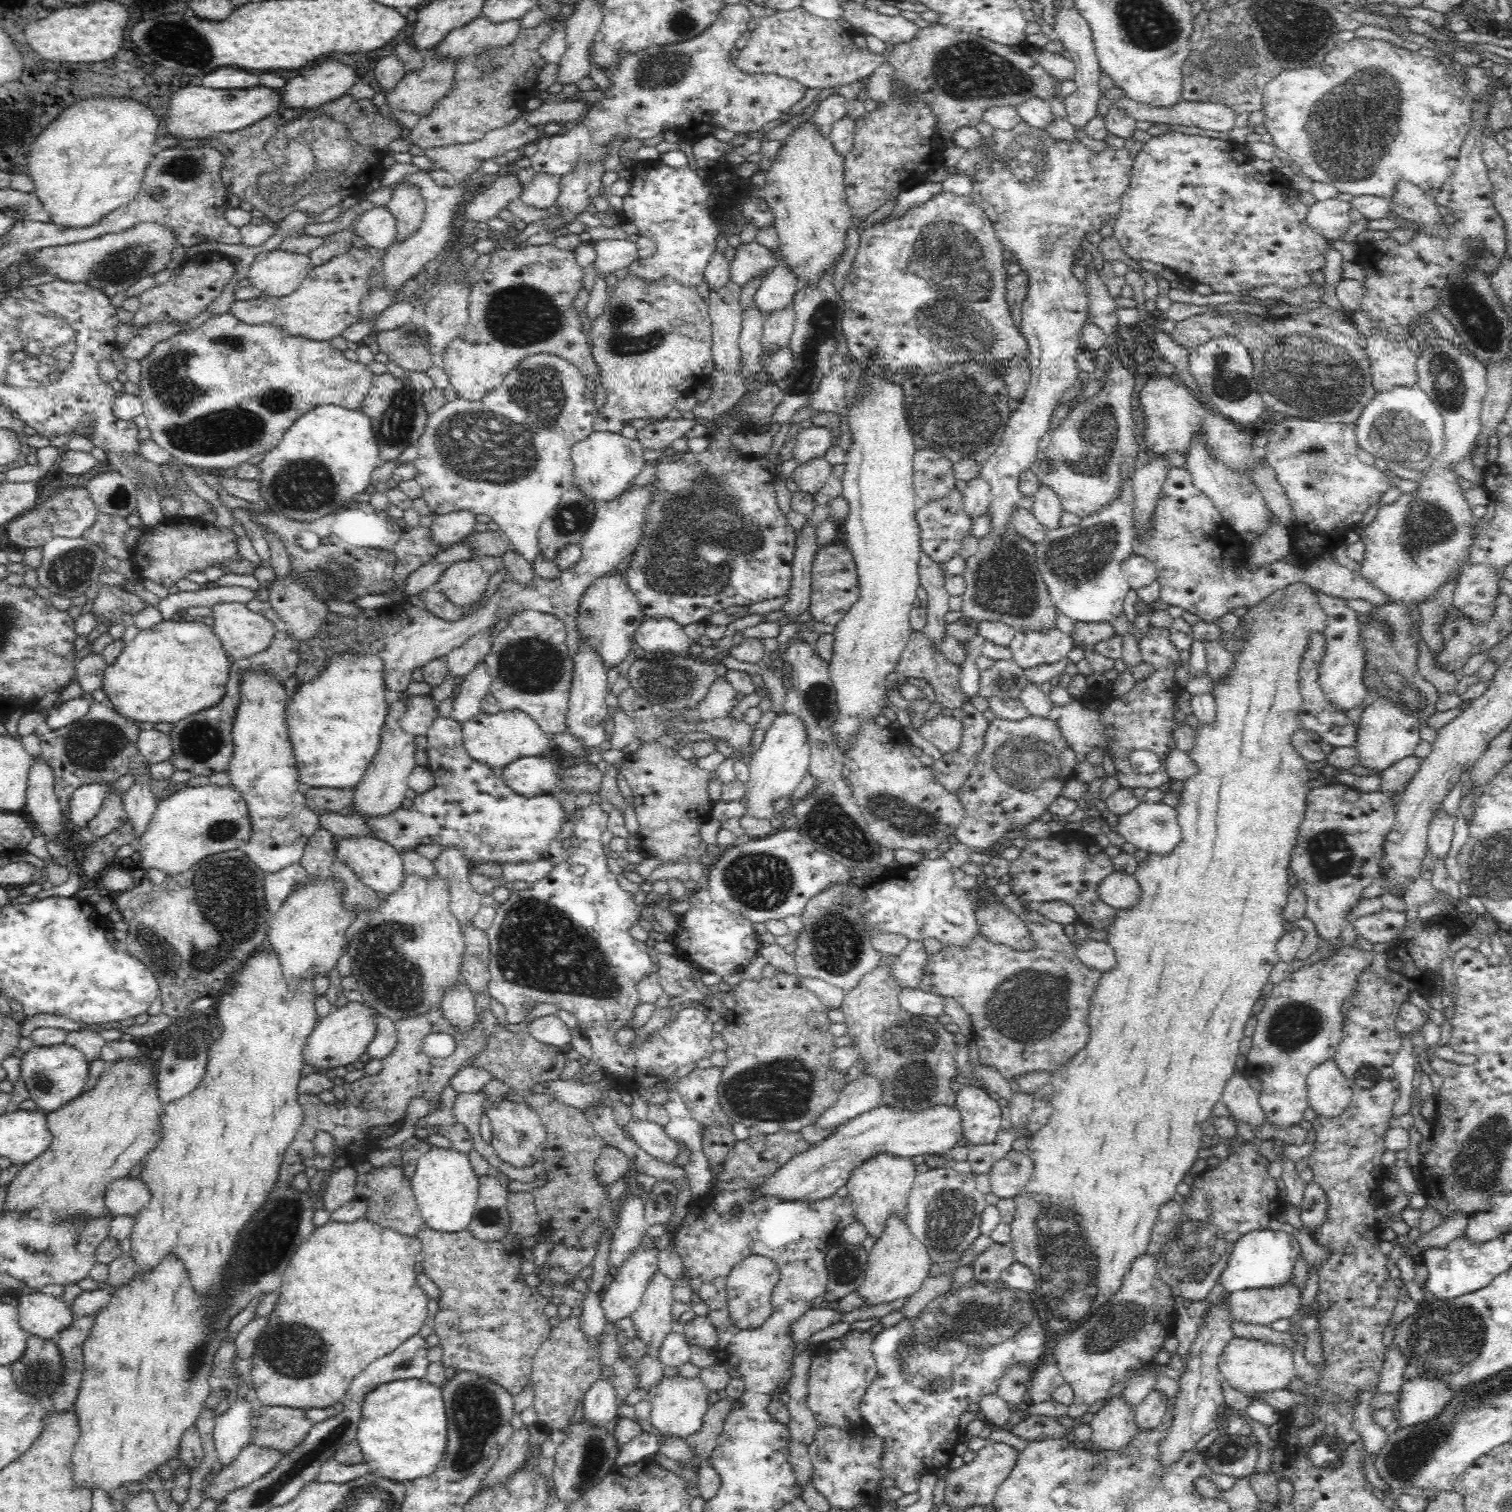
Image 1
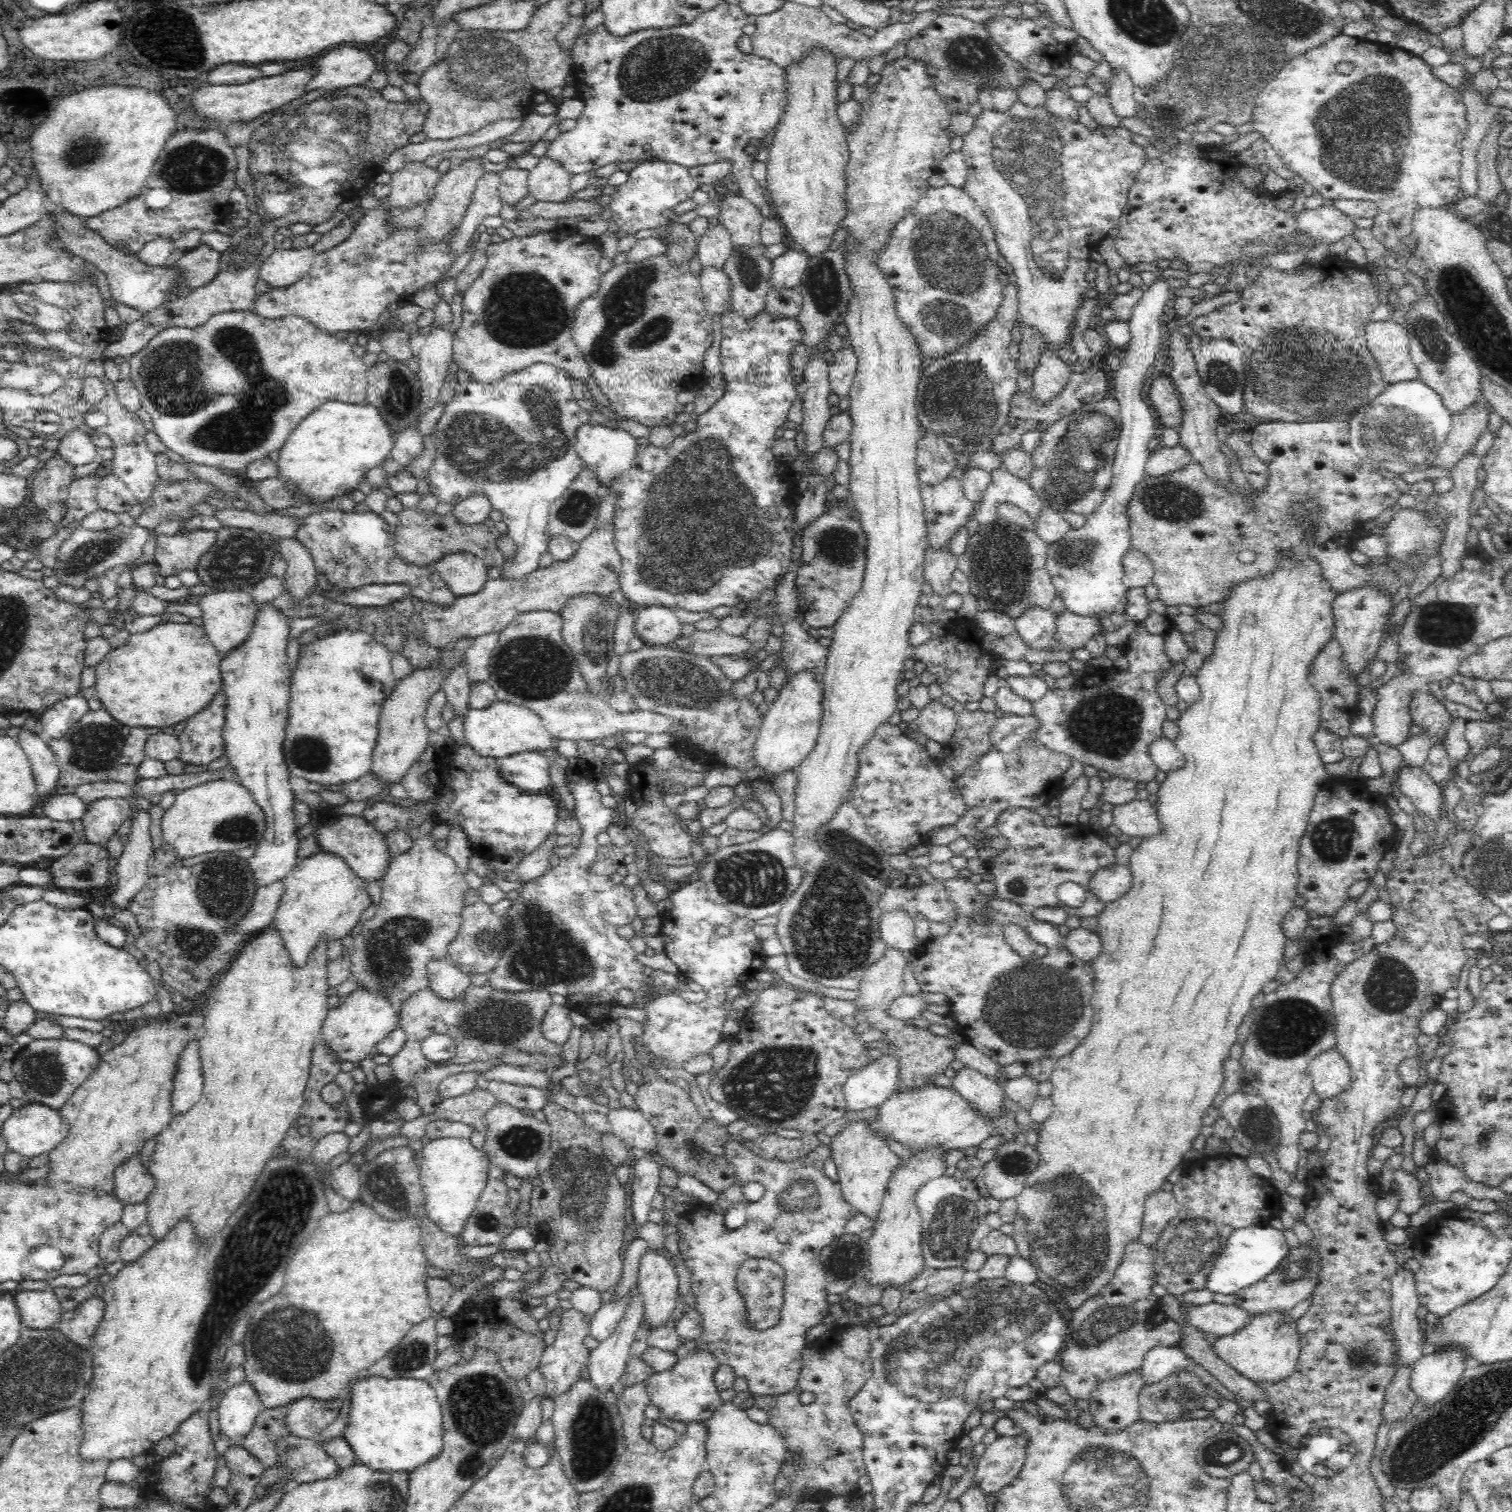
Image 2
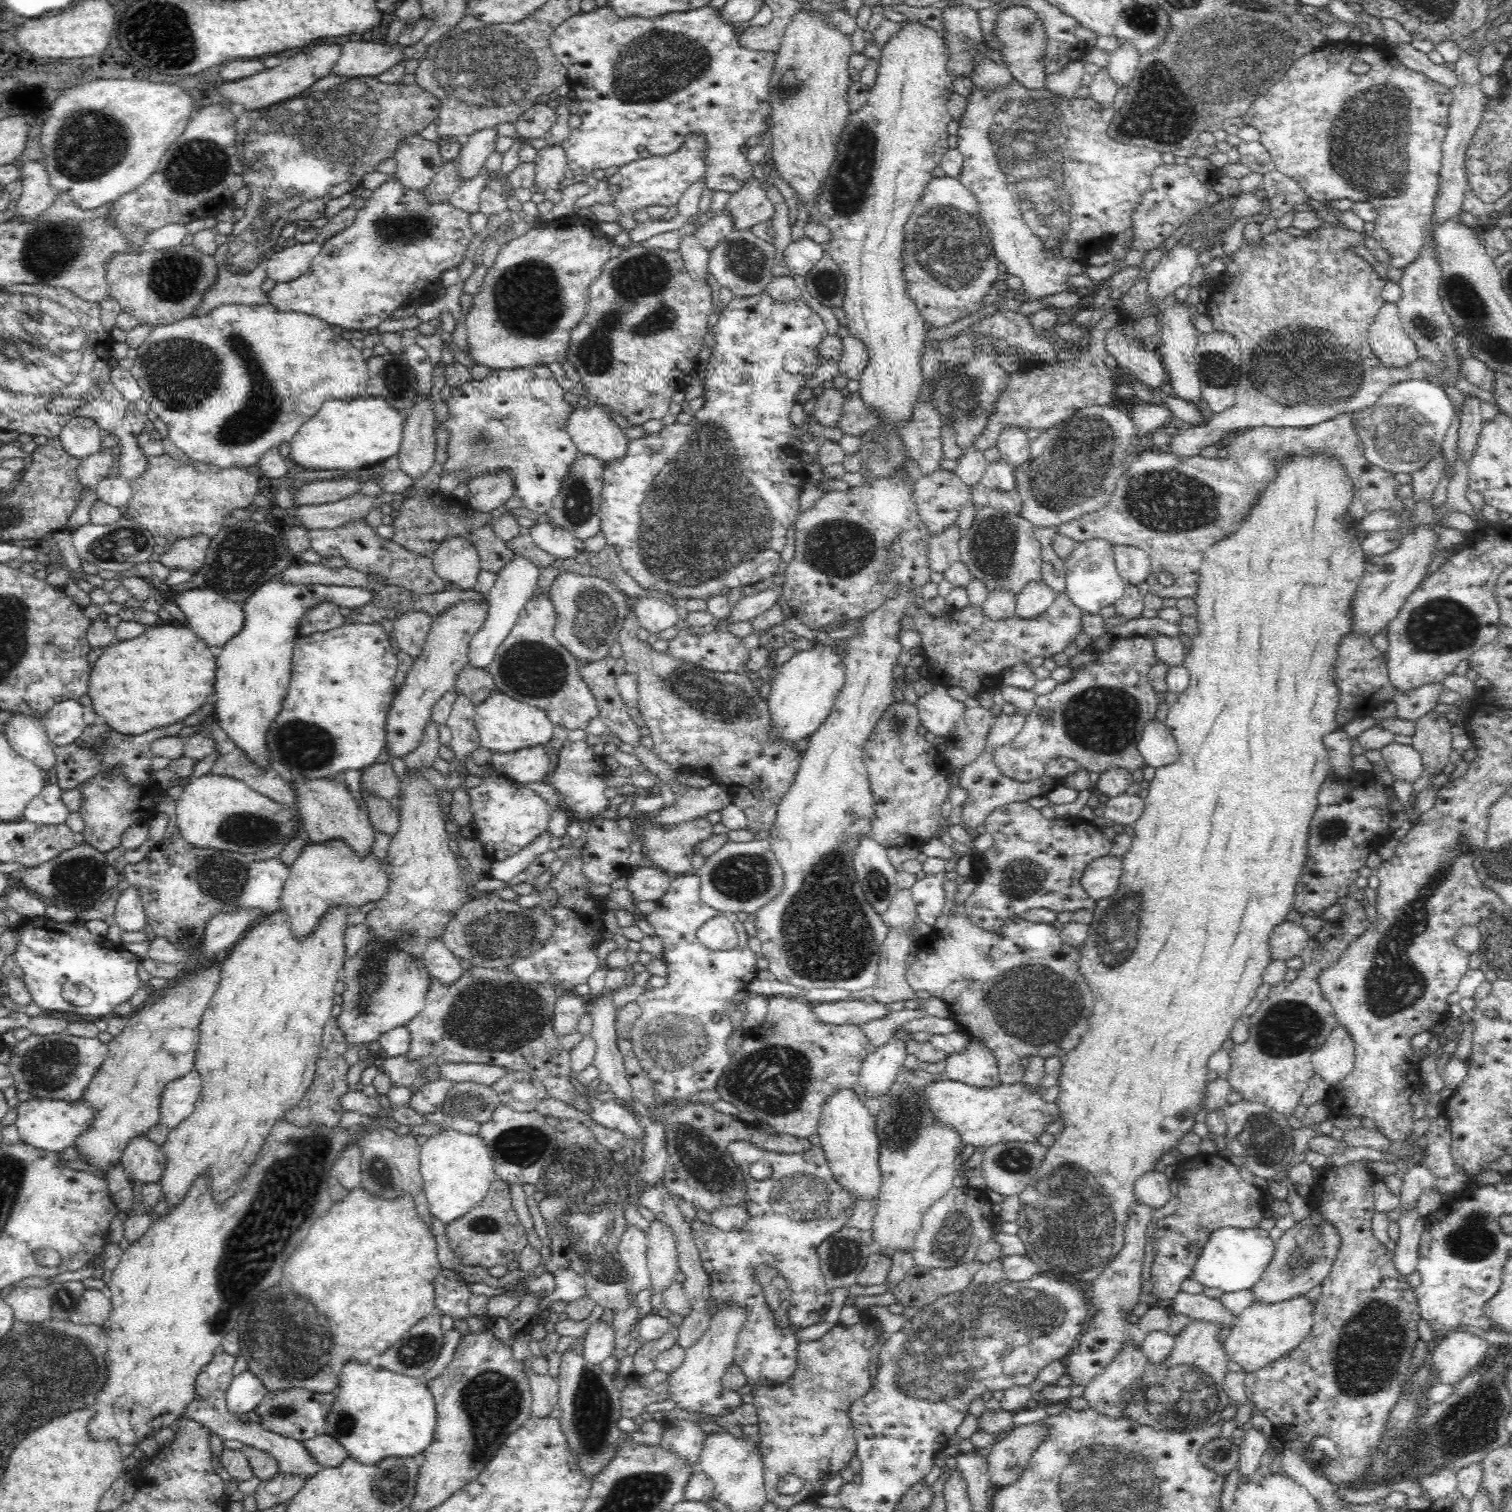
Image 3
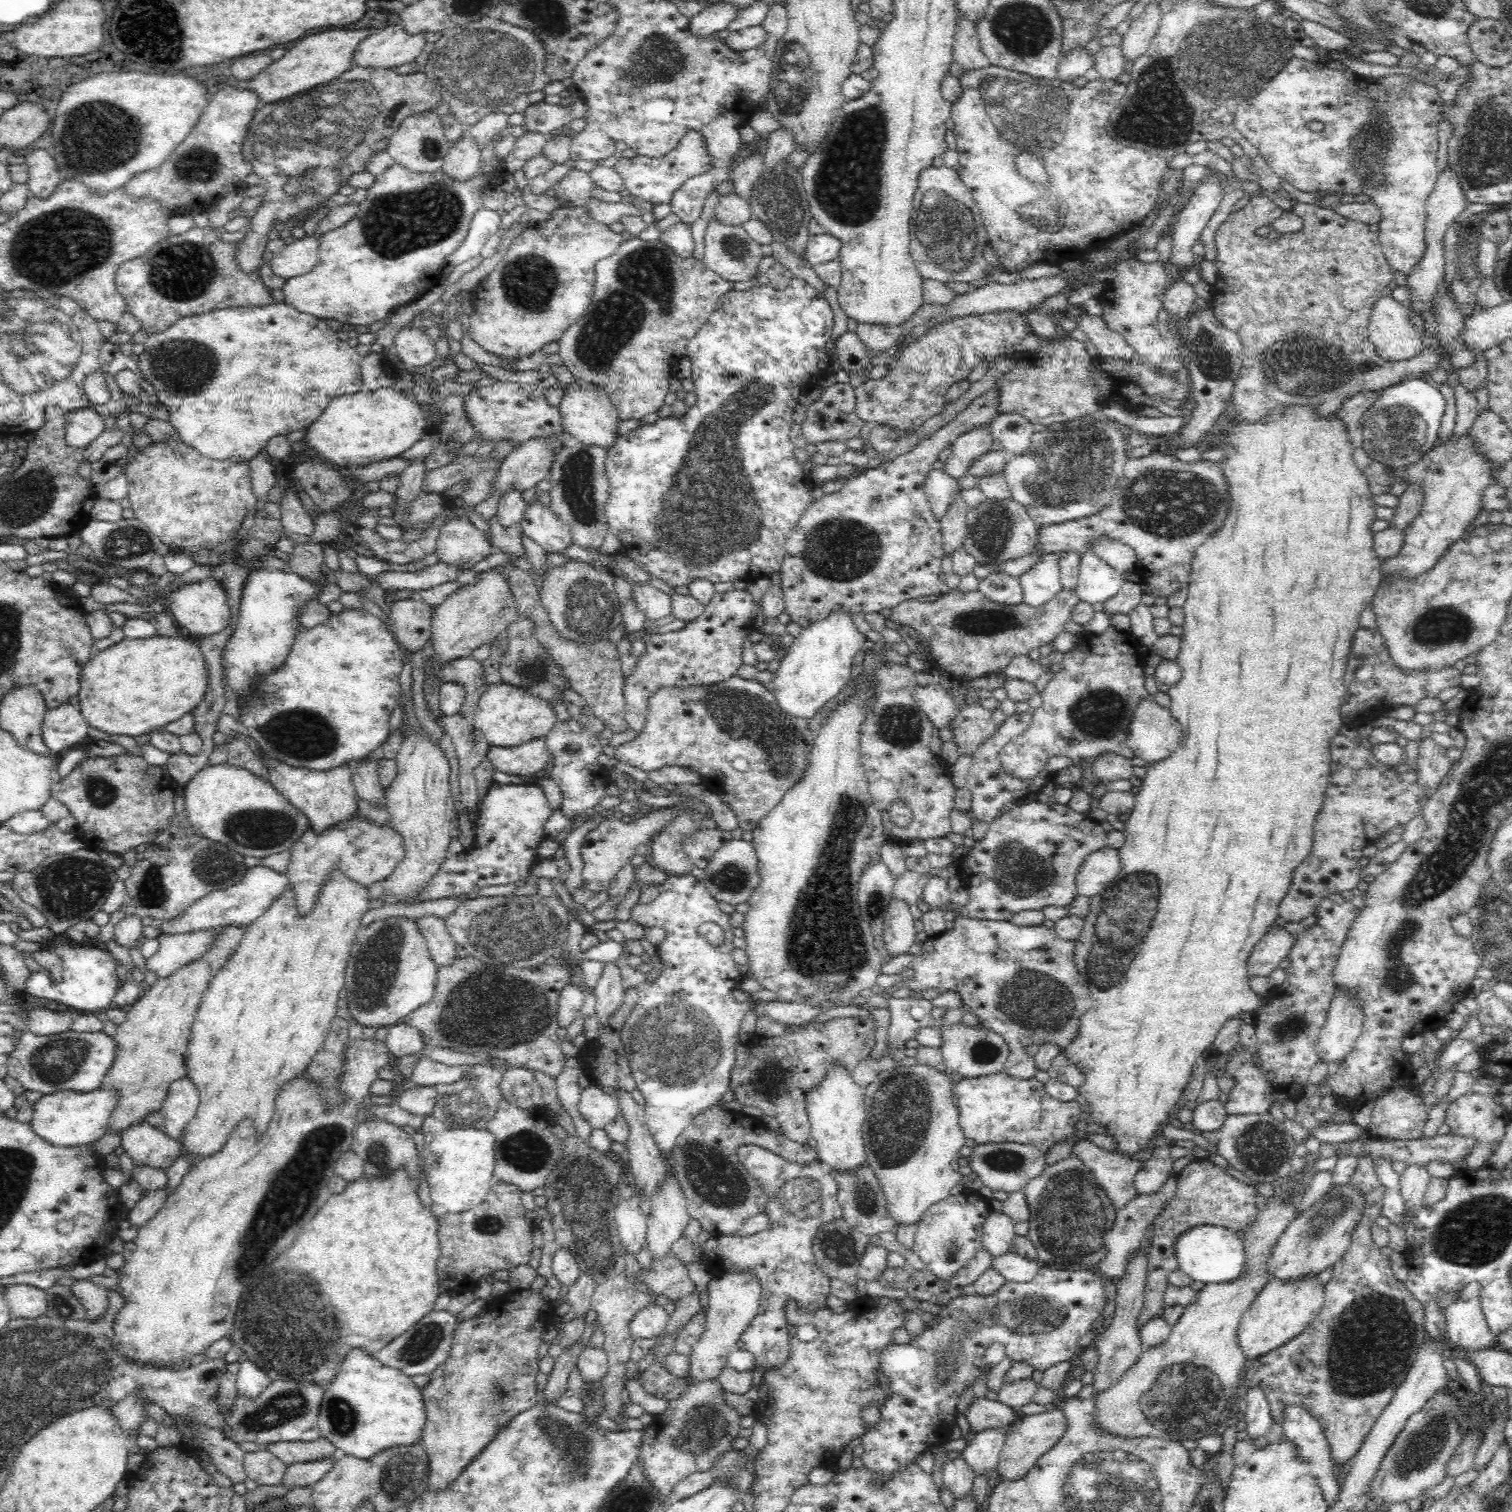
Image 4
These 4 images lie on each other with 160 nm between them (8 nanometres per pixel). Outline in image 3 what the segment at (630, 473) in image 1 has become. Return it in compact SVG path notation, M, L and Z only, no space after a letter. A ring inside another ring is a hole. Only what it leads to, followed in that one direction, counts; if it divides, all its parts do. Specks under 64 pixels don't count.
M600 405L572 406L566 428L580 454L593 455L603 463L625 458L629 448L625 431Z

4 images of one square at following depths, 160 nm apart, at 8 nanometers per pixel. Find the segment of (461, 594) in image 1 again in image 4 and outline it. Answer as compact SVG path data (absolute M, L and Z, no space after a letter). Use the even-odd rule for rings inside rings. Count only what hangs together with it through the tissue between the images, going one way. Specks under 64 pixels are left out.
M458 515L443 524L435 546L439 562L470 569L491 554L490 549L483 532L465 516Z

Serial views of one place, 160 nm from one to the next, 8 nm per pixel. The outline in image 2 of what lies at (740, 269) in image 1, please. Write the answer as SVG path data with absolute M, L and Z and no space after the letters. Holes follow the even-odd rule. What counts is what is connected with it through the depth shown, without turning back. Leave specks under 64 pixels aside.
M739 195L728 196L728 198L721 201L719 210L714 220L720 222L730 234L736 251L750 249L761 244L761 228L767 218L762 216L763 211L756 209L750 200L746 200L746 198Z

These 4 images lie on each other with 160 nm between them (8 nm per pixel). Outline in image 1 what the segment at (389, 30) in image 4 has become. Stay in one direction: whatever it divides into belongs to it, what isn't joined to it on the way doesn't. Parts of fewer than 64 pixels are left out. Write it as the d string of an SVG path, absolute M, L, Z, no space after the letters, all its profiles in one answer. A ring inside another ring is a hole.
M330 58L316 64L316 68L305 69L300 75L288 79L282 88L281 104L285 108L316 108L328 100L344 96L358 80L358 74L352 65Z

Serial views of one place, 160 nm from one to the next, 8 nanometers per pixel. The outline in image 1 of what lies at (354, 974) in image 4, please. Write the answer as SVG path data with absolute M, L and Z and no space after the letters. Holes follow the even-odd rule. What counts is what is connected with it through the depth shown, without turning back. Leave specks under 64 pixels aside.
M348 1001L346 1004L337 1004L330 1013L325 1013L322 1018L315 1024L303 1050L303 1059L305 1064L316 1066L316 1068L330 1069L336 1066L345 1066L350 1068L353 1062L360 1059L360 1056L367 1052L367 1046L373 1039L377 1031L377 1018L380 1016L375 1008L368 1006L365 1002Z

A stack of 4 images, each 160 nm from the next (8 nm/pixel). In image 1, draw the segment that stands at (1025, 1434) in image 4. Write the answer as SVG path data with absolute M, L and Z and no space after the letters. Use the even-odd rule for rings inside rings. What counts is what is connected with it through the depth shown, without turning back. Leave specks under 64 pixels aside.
M987 1440L974 1457L972 1462L957 1462L952 1466L952 1472L947 1476L945 1488L945 1501L950 1508L964 1508L972 1504L986 1506L993 1502L995 1492L998 1487L1006 1480L1017 1461L1018 1451L1009 1444L1003 1442L992 1442Z

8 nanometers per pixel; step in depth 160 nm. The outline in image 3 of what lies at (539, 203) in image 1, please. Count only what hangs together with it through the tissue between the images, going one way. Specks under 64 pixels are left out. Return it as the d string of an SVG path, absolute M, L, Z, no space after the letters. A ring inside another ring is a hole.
M547 145L537 152L534 160L536 164L536 182L542 188L546 201L560 202L563 200L562 188L566 184L564 177L568 169L566 151L562 145Z

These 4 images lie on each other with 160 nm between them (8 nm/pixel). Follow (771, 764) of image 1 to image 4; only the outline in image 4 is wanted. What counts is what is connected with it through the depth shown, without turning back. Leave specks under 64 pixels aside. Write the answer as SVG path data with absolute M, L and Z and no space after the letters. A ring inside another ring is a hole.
M834 610L826 618L810 624L808 628L802 628L795 636L792 646L783 650L783 652L788 652L788 656L782 654L776 676L768 685L780 709L794 717L812 718L820 706L824 706L826 702L837 697L843 687L849 684L853 659L859 650L864 649L867 640L867 636L860 632L854 624L852 614L845 610Z

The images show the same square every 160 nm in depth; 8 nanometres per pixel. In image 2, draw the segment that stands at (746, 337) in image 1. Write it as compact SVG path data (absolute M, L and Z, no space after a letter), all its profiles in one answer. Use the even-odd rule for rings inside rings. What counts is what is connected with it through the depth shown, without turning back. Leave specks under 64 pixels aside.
M757 245L750 249L736 251L733 246L730 256L726 263L720 266L722 272L728 277L728 285L730 285L730 296L728 296L732 311L738 313L744 319L752 319L756 314L765 310L767 294L771 288L770 277L774 260L770 260L766 256L766 246Z

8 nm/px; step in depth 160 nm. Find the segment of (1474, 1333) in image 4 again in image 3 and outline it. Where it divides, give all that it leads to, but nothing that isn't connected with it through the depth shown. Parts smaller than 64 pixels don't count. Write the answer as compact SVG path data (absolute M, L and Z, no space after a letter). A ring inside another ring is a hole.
M1452 1330L1436 1347L1429 1358L1434 1378L1443 1384L1463 1379L1484 1356L1490 1354L1488 1341L1466 1330Z

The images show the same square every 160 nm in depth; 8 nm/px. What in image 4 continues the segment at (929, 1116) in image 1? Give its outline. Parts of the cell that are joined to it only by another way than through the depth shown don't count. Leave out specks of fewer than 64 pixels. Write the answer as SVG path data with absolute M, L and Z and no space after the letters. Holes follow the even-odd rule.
M1000 1071L986 1076L966 1078L954 1084L953 1094L957 1098L959 1124L966 1139L970 1138L978 1144L1014 1142L1034 1146L1046 1155L1055 1145L1078 1134L1075 1127L1081 1120L1081 1105L1076 1100L1059 1101L1052 1098L1045 1089L1045 1084L1038 1081L1035 1076L1026 1079L1011 1078L1005 1071Z

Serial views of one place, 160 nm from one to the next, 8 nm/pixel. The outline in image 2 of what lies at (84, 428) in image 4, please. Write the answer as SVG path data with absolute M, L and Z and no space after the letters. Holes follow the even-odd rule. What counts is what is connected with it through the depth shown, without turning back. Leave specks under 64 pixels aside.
M72 430L59 440L58 453L64 461L74 466L82 466L98 459L97 448L92 443L91 436L85 430Z

